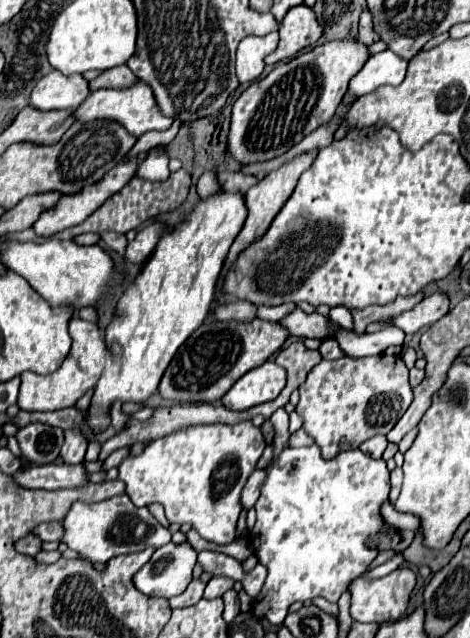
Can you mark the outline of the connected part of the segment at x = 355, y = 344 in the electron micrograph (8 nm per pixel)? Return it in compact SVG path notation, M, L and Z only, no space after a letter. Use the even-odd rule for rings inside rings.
M337 327L339 349L343 351L343 355L353 357L353 359L379 355L391 345L401 347L403 339L405 339L405 333L401 329L393 329L393 327L381 329L377 333L365 333L365 335L357 335L357 333L351 333L351 331Z

